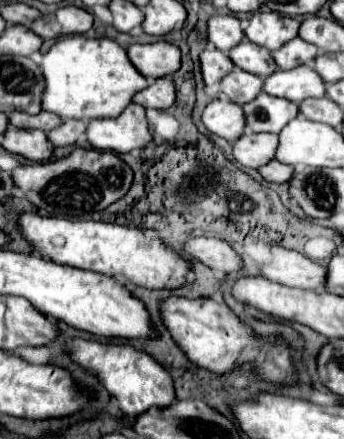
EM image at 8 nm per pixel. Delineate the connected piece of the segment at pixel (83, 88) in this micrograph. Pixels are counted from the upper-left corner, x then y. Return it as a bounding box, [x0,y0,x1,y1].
[41,35,149,119]

